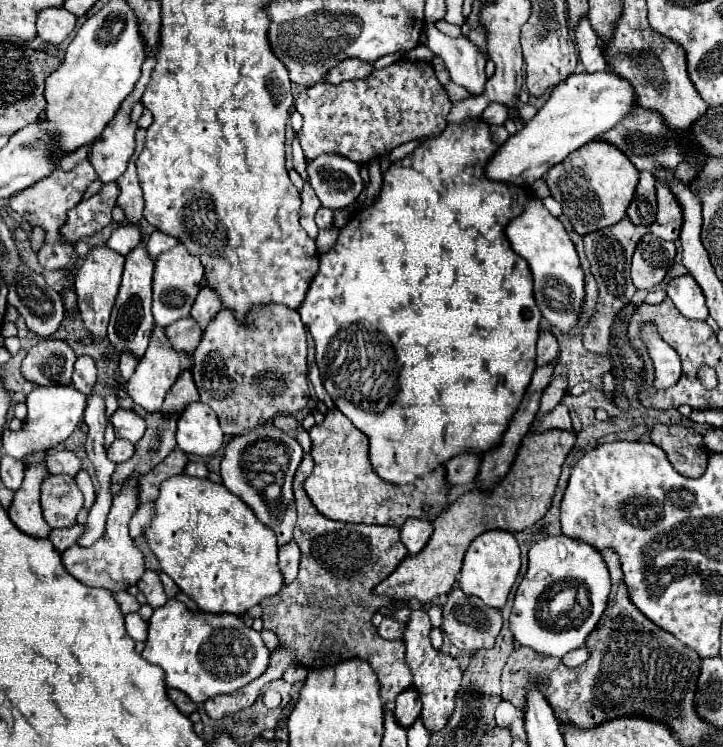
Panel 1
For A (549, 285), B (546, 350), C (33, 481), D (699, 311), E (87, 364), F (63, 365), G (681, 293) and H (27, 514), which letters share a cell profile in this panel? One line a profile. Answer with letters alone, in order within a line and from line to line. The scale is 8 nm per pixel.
A
B
C H
D G
E
F

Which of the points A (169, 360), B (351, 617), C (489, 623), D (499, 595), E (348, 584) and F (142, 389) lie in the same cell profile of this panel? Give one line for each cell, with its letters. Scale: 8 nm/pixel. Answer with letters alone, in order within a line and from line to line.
A F
B E
C
D

